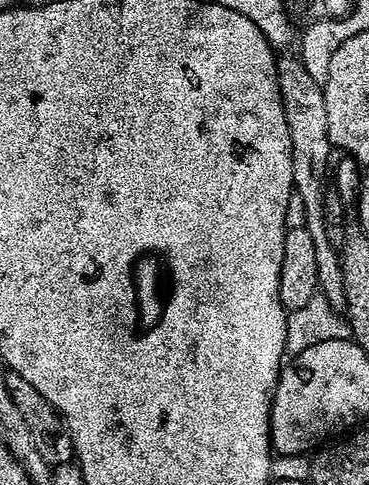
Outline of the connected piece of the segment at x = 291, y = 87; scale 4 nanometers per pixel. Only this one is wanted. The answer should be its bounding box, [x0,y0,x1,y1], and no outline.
[277,54,345,309]

